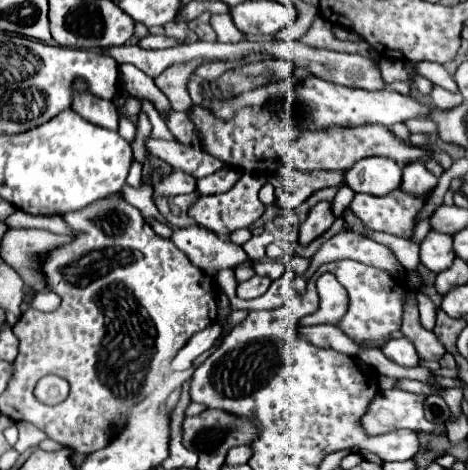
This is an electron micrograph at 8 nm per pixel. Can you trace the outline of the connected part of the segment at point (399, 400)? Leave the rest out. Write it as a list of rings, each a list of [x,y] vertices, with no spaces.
[[[381,390],[371,400],[361,428],[369,436],[381,436],[391,432],[393,428],[407,428],[413,432],[441,436],[445,434],[445,426],[429,424],[423,416],[423,400],[421,394],[409,394],[403,390]]]

